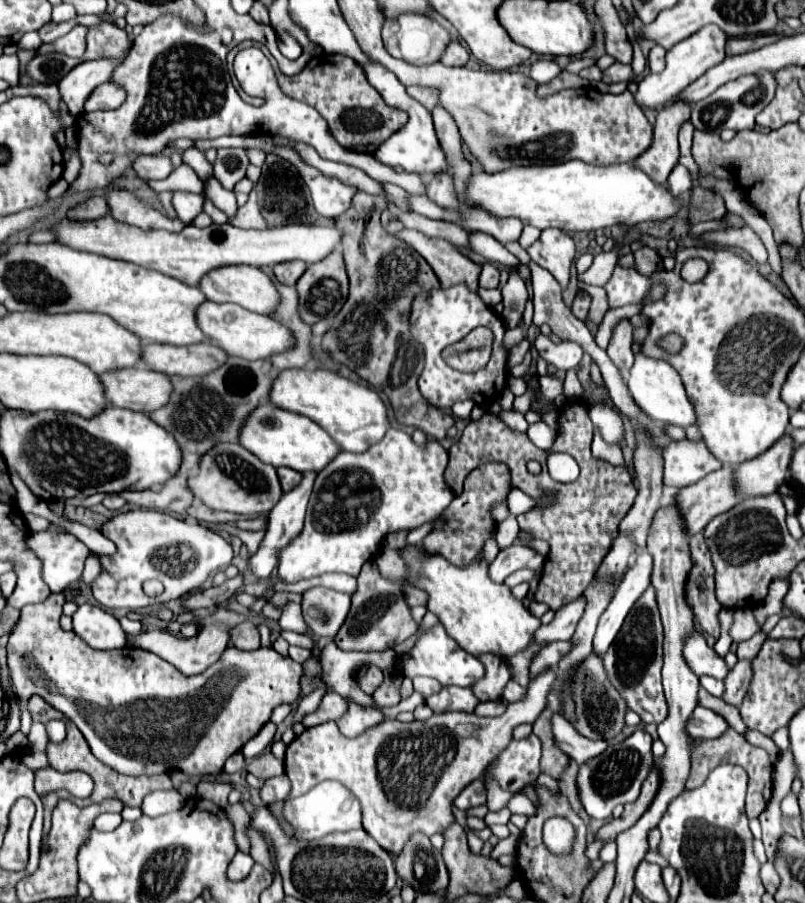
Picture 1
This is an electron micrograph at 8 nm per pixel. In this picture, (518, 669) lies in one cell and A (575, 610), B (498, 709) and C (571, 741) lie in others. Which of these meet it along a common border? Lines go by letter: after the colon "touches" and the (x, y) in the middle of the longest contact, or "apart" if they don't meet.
A: touches (537, 642)
B: apart
C: apart

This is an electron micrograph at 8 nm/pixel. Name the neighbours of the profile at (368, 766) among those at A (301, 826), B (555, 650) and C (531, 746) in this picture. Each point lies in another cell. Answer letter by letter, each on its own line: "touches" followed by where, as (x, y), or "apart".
A: touches (346, 788)
B: touches (541, 673)
C: touches (498, 754)

